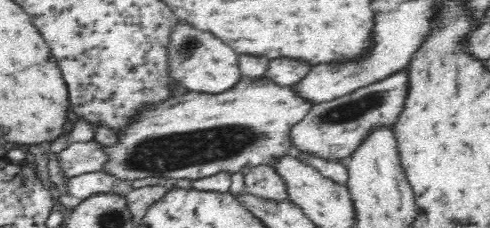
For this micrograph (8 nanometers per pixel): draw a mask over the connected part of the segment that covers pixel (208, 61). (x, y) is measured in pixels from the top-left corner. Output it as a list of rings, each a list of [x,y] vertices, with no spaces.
[[[180,19],[172,26],[165,54],[167,77],[190,91],[222,93],[240,79],[239,53],[234,51],[234,47],[220,41],[209,29],[199,28],[189,20]]]

